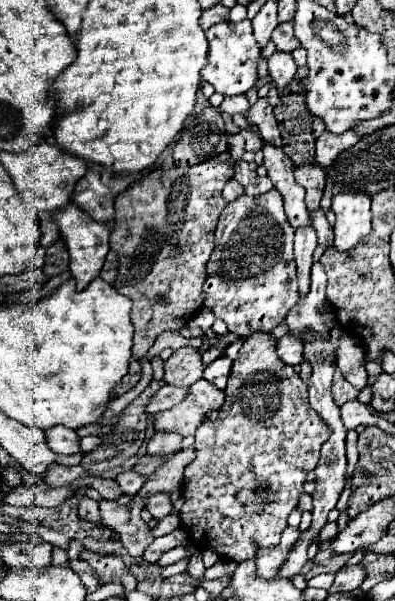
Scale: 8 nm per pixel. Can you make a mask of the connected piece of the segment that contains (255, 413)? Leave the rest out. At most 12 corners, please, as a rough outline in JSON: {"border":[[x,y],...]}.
{"border":[[268,333],[196,429],[180,519],[236,563],[272,547],[328,427]]}

